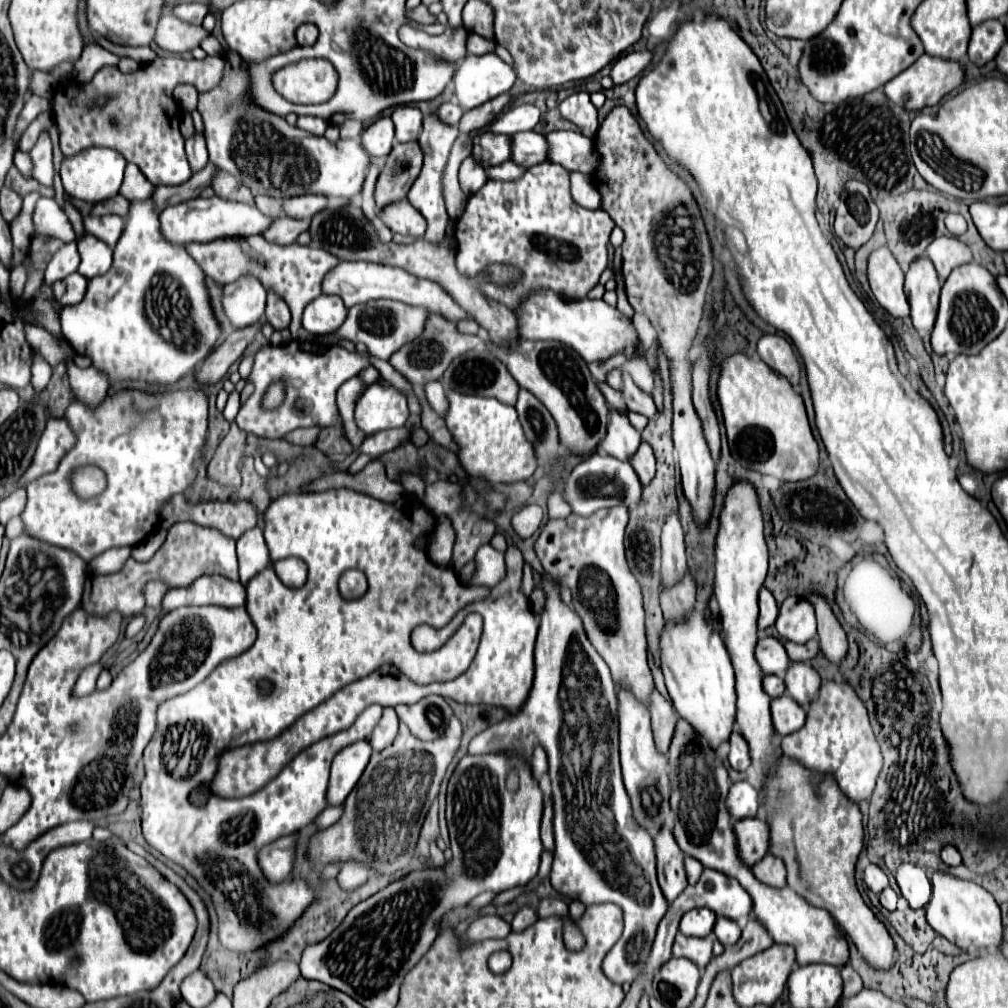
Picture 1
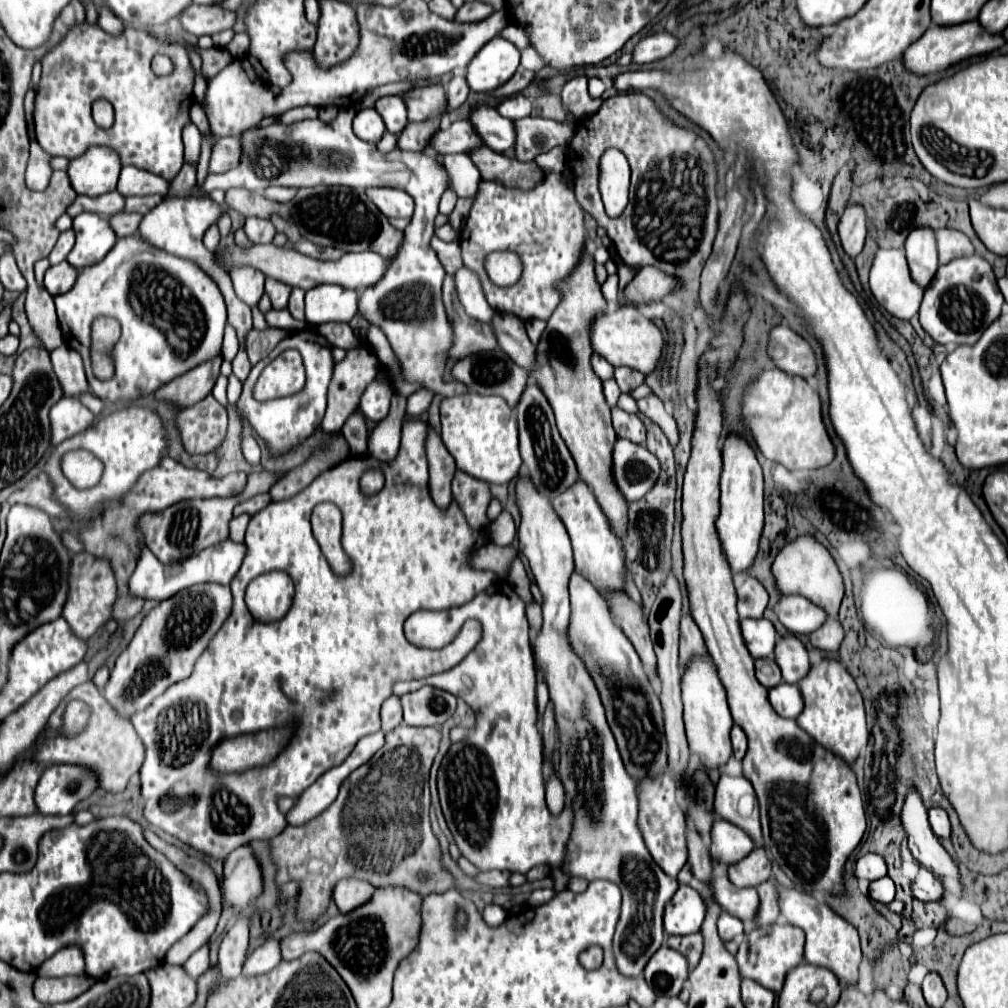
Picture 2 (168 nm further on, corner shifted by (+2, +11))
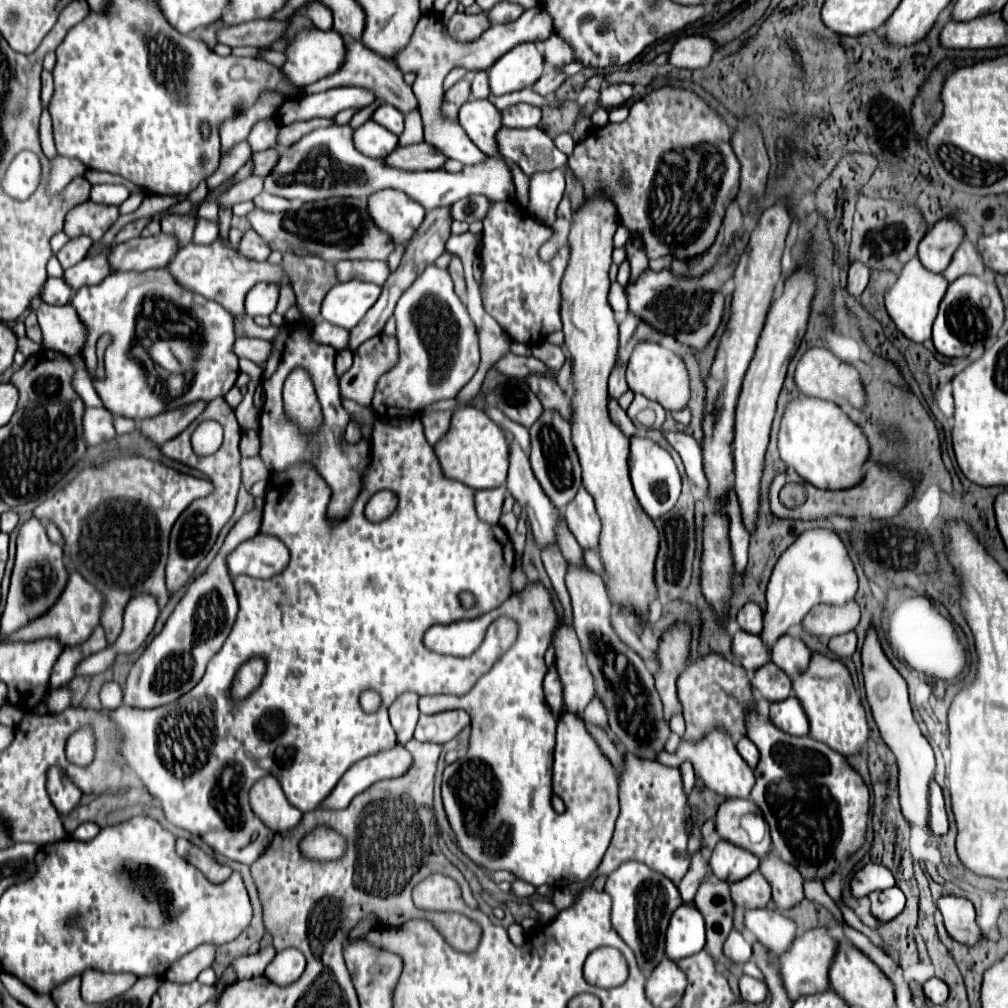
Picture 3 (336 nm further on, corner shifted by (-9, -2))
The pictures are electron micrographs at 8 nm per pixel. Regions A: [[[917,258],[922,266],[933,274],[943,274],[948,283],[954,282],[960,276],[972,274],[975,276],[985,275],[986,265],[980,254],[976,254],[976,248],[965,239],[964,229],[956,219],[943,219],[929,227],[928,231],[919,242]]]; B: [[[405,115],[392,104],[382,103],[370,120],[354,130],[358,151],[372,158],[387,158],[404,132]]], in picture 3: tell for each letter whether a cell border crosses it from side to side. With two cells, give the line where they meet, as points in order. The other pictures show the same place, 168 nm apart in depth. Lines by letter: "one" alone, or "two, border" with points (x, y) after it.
A: two, border (964, 238), (953, 251), (943, 273)
B: two, border (370, 119), (377, 121), (399, 136)

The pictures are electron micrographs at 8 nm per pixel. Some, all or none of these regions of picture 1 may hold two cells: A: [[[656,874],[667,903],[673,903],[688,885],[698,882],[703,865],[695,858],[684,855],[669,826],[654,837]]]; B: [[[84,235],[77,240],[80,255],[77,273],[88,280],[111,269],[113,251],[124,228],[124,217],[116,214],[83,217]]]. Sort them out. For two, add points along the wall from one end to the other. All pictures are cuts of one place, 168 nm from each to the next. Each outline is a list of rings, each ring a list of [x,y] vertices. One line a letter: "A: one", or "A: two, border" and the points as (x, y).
A: two, border (684, 855), (683, 868), (688, 884)
B: two, border (84, 233), (86, 232), (100, 238), (113, 249)

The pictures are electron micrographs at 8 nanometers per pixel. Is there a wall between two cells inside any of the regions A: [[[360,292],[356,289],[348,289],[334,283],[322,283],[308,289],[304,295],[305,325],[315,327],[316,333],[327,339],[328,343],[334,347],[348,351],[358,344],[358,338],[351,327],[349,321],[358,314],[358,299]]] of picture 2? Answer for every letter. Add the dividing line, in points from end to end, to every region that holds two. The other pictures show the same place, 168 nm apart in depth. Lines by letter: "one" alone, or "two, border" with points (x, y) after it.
A: two, border (348, 323), (329, 321), (318, 324), (315, 327)

